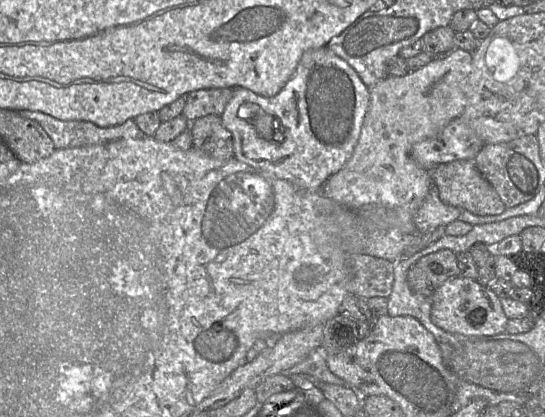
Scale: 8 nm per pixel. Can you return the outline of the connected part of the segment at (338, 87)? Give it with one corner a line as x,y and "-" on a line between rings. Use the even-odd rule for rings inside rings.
328,47
306,51
286,85
273,97
263,97
242,87
231,89
234,89
233,97
220,117
222,125
232,134
234,157
260,172
310,192
321,190
328,178
351,158
370,105
370,90
359,74
-
257,114
274,117
274,141
267,141
257,134
254,128

